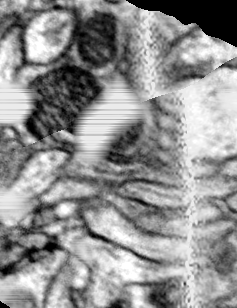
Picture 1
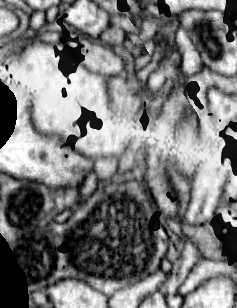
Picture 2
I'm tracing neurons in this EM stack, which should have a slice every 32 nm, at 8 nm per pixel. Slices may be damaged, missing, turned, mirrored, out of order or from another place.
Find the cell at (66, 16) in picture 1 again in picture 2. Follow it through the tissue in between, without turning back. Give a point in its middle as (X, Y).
(76, 300)

